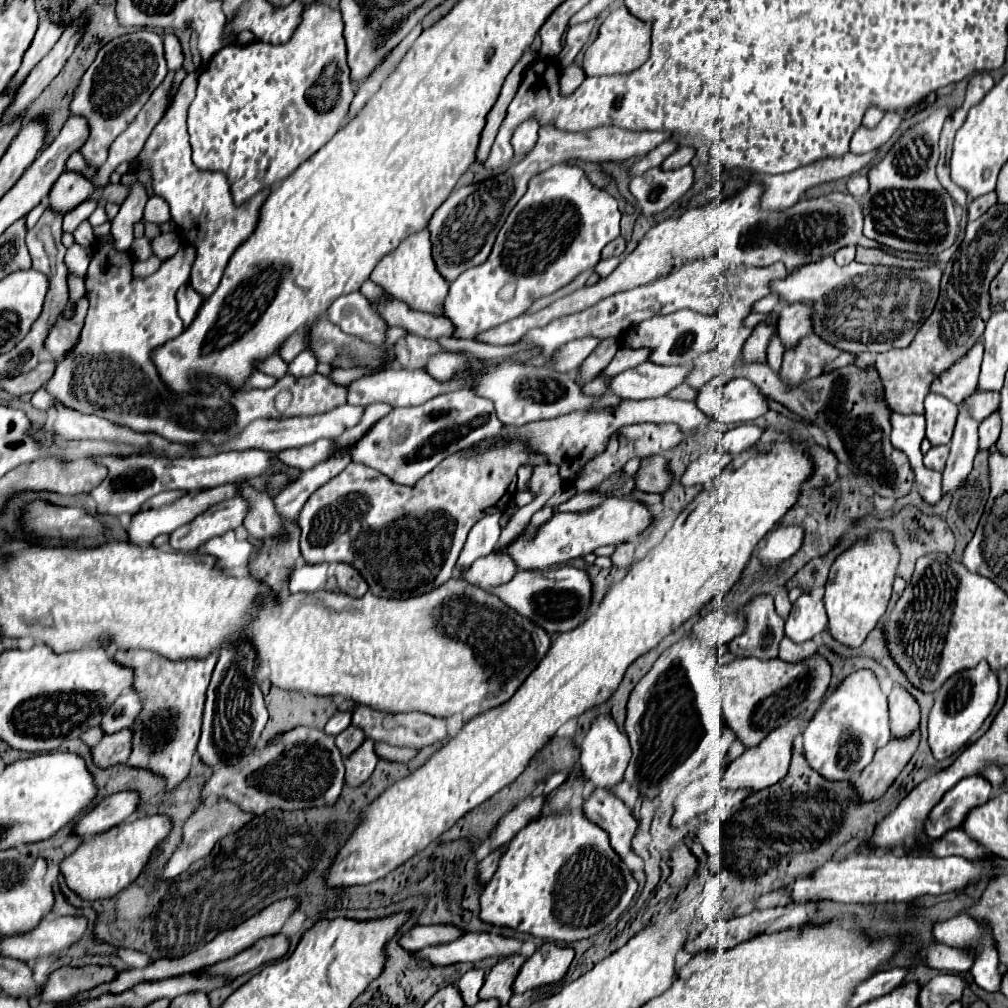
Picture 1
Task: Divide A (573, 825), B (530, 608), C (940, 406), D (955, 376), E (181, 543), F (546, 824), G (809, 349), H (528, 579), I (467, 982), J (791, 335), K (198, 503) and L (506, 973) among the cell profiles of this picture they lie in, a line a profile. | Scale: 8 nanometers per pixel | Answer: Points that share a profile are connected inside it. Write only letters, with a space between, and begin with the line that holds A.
A F
B H
C
D
E
G
I
J
K
L

